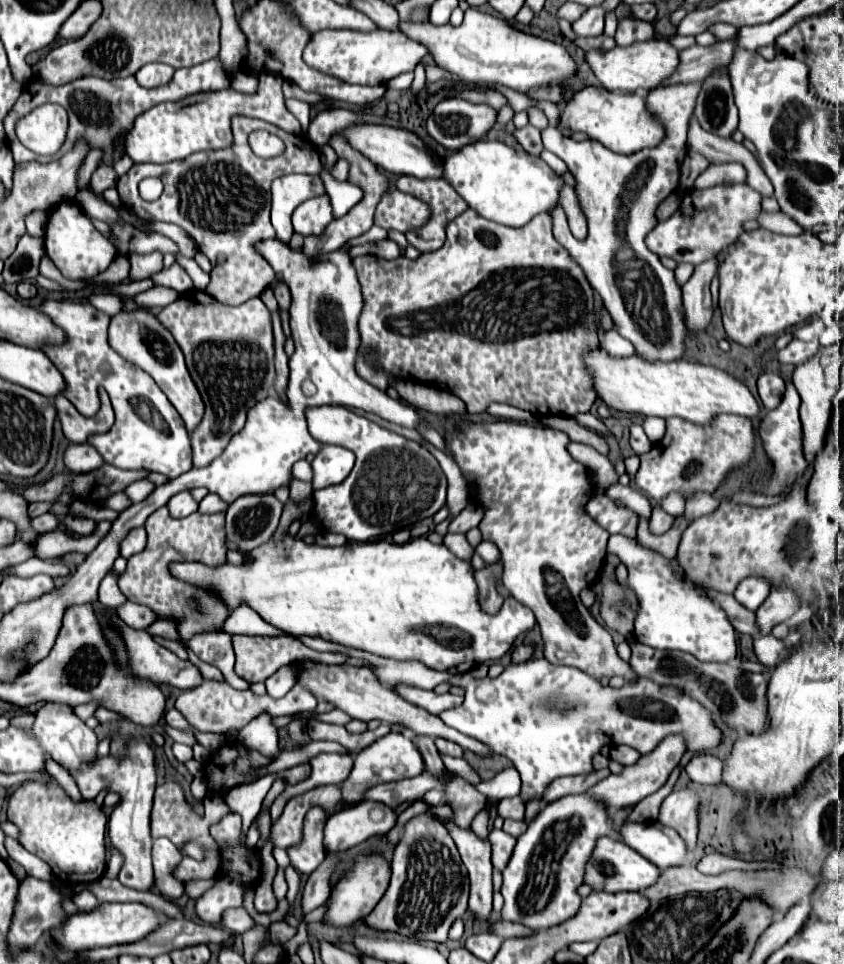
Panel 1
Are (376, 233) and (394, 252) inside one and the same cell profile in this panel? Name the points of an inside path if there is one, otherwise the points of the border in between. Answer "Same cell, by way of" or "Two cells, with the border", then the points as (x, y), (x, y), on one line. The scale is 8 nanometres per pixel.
Two cells, with the border (352, 247), (367, 243), (381, 243), (383, 240), (386, 240), (388, 238)

